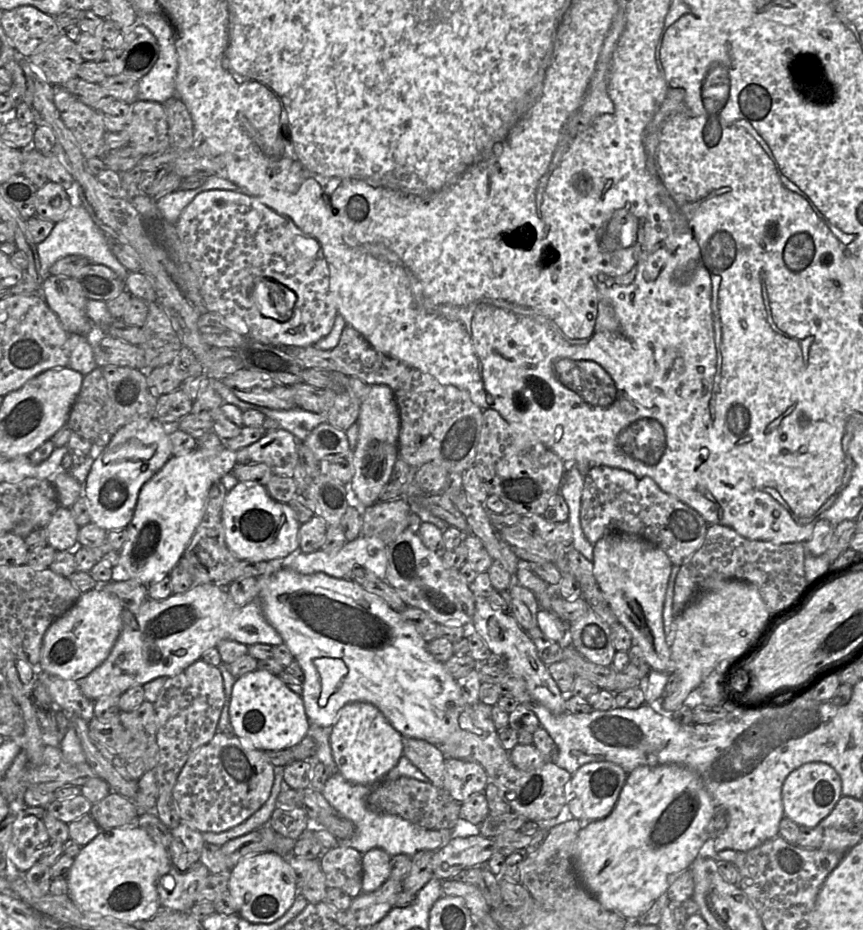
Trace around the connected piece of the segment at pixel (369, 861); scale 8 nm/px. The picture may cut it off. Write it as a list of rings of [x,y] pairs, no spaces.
[[[373,848],[363,854],[362,893],[374,892],[389,879],[391,858],[381,848]]]

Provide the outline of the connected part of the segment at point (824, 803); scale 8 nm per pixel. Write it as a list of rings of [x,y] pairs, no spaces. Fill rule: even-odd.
[[[810,762],[792,771],[782,786],[784,816],[798,826],[813,828],[825,819],[838,803],[841,793],[841,778],[828,764]]]

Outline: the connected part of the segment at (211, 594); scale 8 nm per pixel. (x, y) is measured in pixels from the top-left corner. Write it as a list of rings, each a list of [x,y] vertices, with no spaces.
[[[200,584],[185,593],[172,594],[160,601],[148,598],[137,609],[124,610],[121,632],[109,656],[86,677],[75,681],[79,683],[82,693],[93,701],[102,696],[121,696],[134,685],[144,685],[157,677],[171,677],[181,673],[221,640],[233,640],[247,646],[267,644],[275,647],[283,643],[279,633],[266,620],[260,598],[245,606],[238,606],[227,588],[218,584]]]

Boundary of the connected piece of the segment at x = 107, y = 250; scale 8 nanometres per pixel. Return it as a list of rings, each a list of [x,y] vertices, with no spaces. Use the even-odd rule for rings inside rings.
[[[72,194],[72,206],[69,211],[66,213],[64,218],[55,223],[50,235],[40,244],[36,245],[37,253],[40,260],[40,267],[42,270],[43,276],[48,276],[50,267],[59,259],[69,256],[69,255],[78,255],[86,258],[92,264],[102,264],[110,269],[112,269],[121,279],[126,281],[126,278],[129,274],[129,271],[119,262],[112,251],[111,240],[108,236],[102,231],[102,229],[94,222],[88,211],[81,204],[80,200],[74,200]]]

